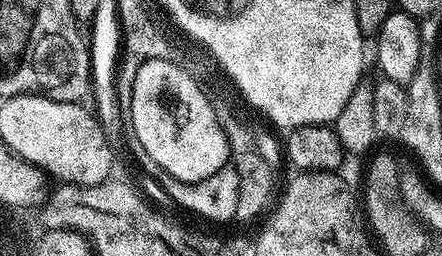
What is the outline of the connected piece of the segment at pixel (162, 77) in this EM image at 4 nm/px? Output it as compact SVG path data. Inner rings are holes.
M152 59L145 61L136 71L136 83L132 87L132 115L128 118L128 125L132 130L132 136L140 139L140 147L168 171L168 175L176 175L176 179L196 183L200 179L208 179L208 175L216 175L220 167L224 167L230 161L230 148L226 142L226 136L222 125L218 122L216 109L210 106L206 98L207 90L198 85L180 65L168 62L164 59Z

